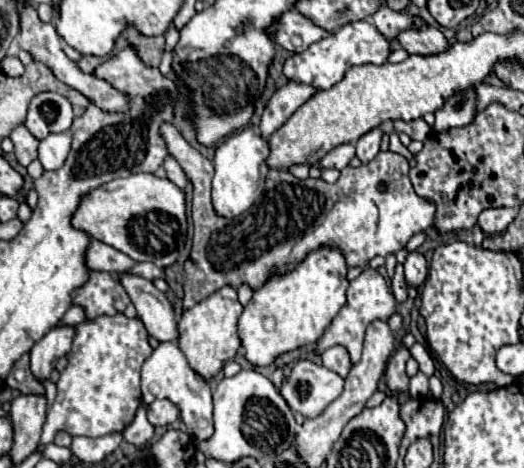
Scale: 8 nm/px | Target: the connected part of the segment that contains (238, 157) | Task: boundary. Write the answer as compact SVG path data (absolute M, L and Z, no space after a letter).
M246 126L230 134L214 152L214 180L212 180L212 204L224 218L234 218L246 212L254 200L262 194L262 186L268 174L266 158L270 154L268 142L258 134L254 126Z

